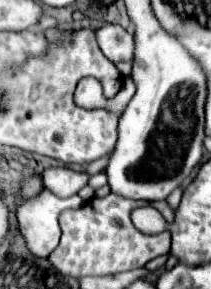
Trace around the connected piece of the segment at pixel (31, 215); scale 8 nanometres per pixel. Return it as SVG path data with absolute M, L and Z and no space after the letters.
M42 190L40 196L20 206L18 208L20 234L30 254L36 258L48 258L60 240L58 226L60 212L66 208L80 208L82 204L84 200L80 196L58 198L52 192Z

